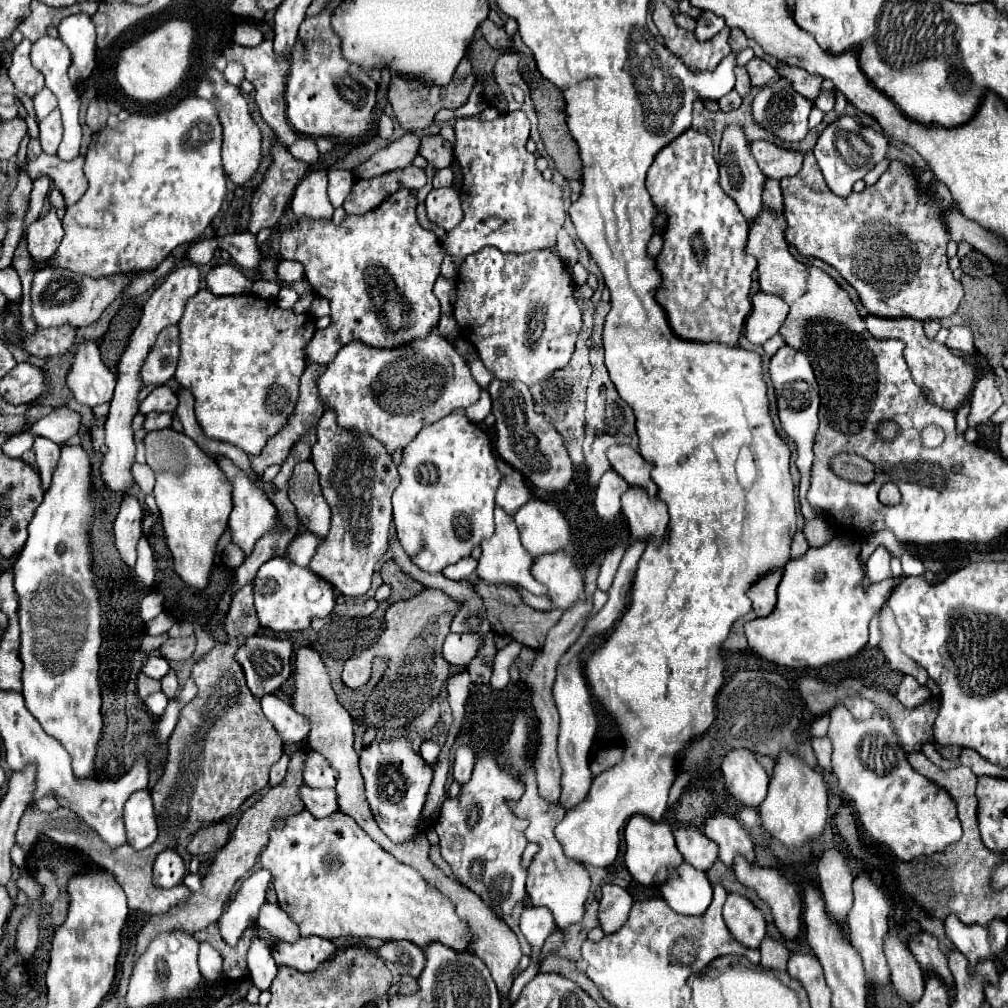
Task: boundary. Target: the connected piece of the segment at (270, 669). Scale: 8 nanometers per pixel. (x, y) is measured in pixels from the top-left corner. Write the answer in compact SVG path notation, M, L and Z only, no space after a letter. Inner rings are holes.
M251 636L235 654L235 662L243 668L247 686L255 698L263 698L279 690L293 674L293 642L271 636Z

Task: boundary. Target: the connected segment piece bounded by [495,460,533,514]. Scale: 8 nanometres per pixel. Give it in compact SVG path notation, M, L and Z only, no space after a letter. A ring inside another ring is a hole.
M499 460L499 470L503 474L503 480L497 490L495 504L503 508L507 514L515 514L527 500L531 500L533 492L525 476L519 470L513 470L513 466L509 466L507 462Z

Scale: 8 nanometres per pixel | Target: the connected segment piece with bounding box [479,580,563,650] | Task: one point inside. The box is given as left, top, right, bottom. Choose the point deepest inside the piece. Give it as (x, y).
(508, 615)

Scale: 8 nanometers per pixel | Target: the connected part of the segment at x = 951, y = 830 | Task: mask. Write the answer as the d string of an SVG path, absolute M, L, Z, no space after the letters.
M835 706L831 710L831 724L827 730L827 738L833 742L831 766L839 778L839 788L855 802L861 826L865 828L867 838L871 842L879 842L887 850L891 850L897 858L909 862L919 856L931 856L935 852L943 852L949 844L957 842L963 834L961 820L957 816L955 800L945 792L945 788L929 782L925 776L915 772L907 762L903 748L897 744L897 736L891 728L889 718L879 712L869 720L855 720L853 714L843 706Z

